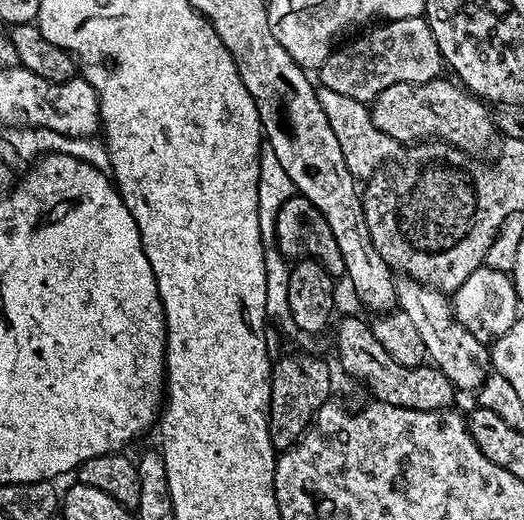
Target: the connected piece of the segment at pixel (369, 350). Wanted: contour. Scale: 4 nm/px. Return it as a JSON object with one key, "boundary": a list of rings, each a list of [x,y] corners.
{"boundary":[[[344,318],[336,326],[336,354],[340,357],[340,366],[352,378],[372,389],[371,397],[377,402],[385,402],[398,408],[410,408],[430,412],[447,410],[458,397],[458,391],[452,382],[437,366],[423,364],[418,367],[403,367],[392,360],[378,340],[372,335],[372,327],[360,318]]]}

